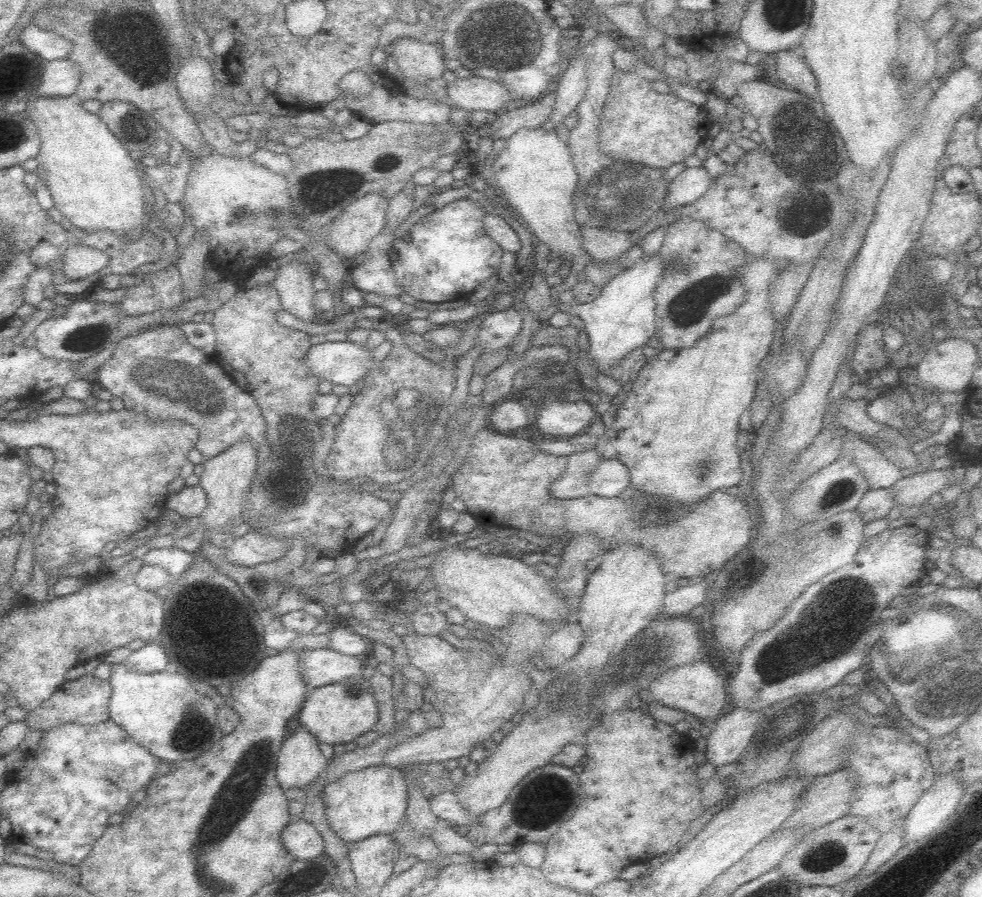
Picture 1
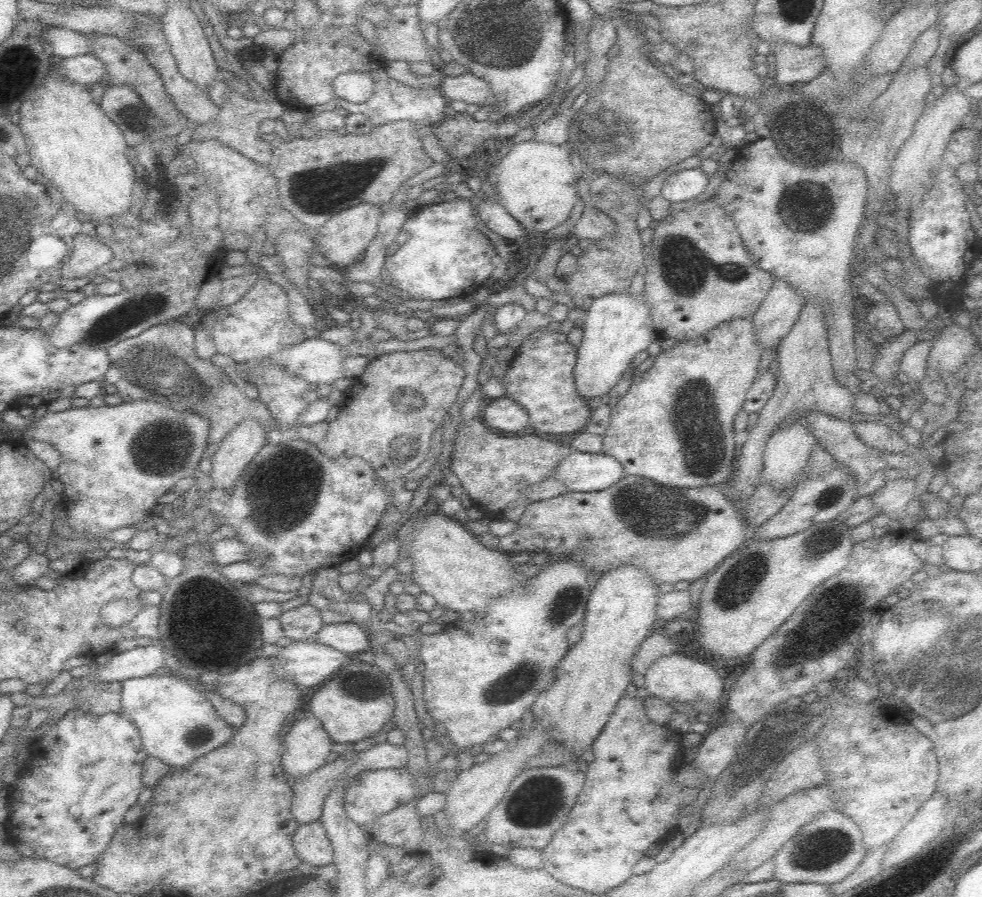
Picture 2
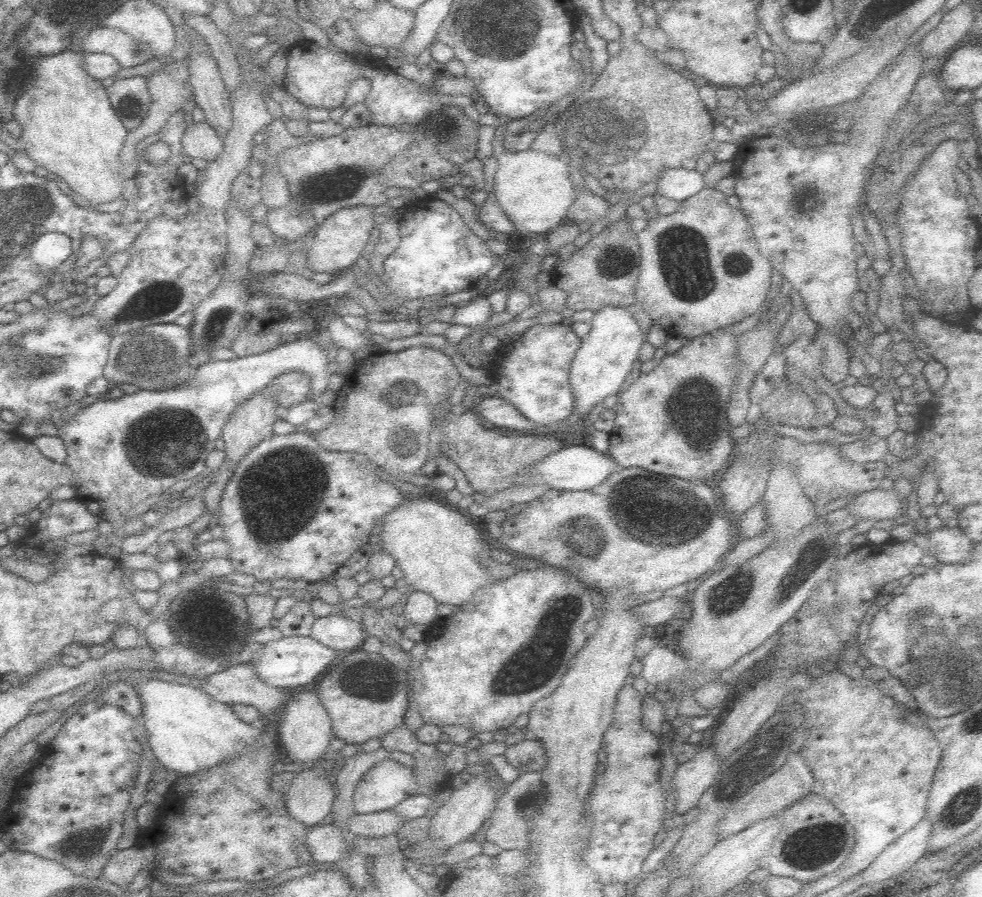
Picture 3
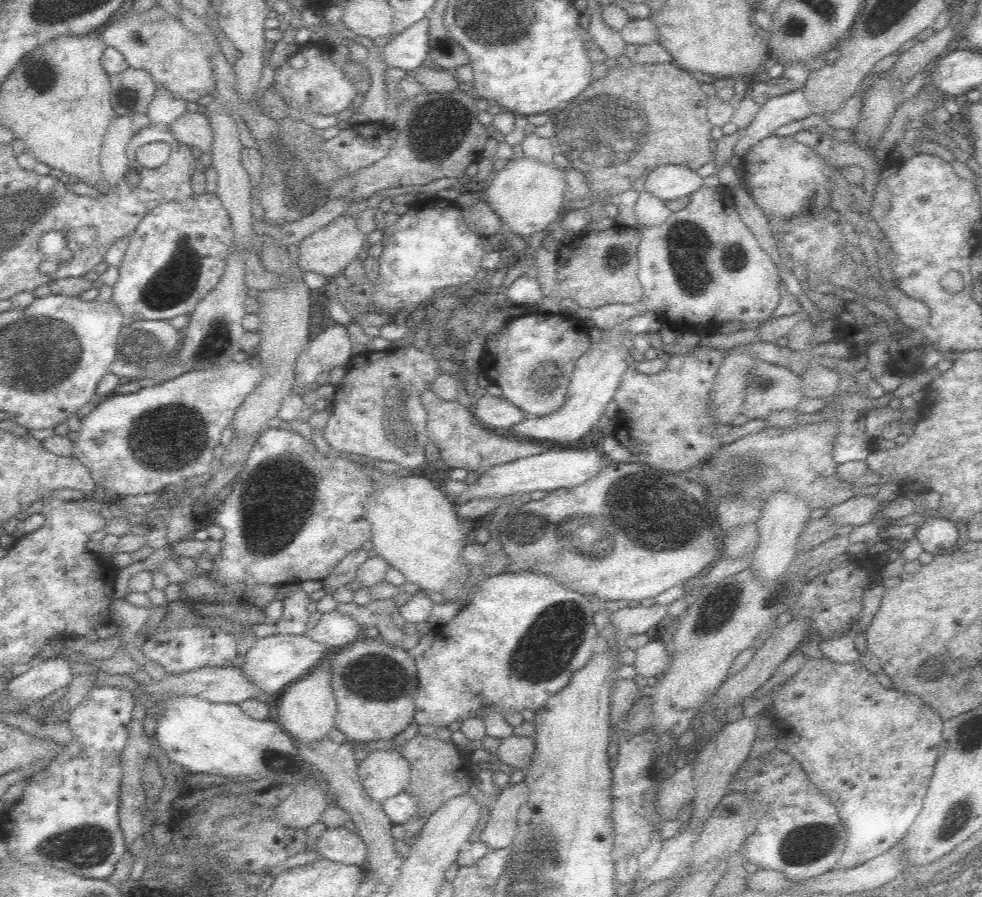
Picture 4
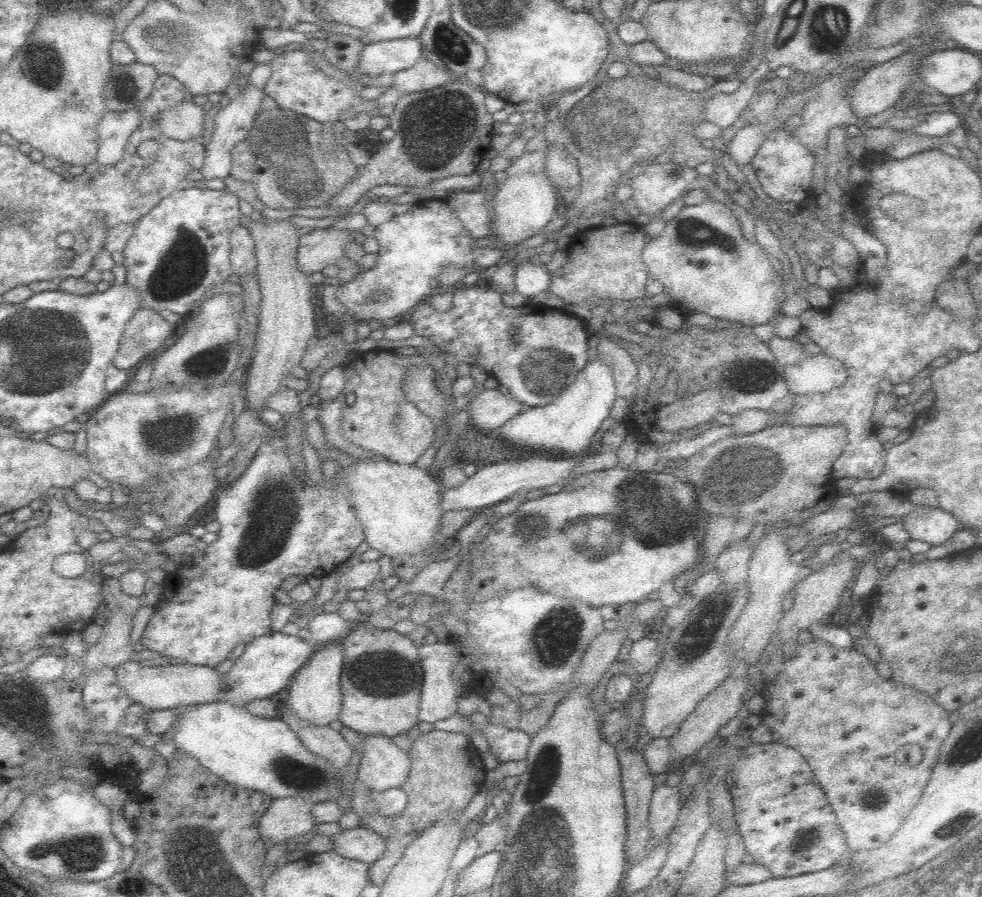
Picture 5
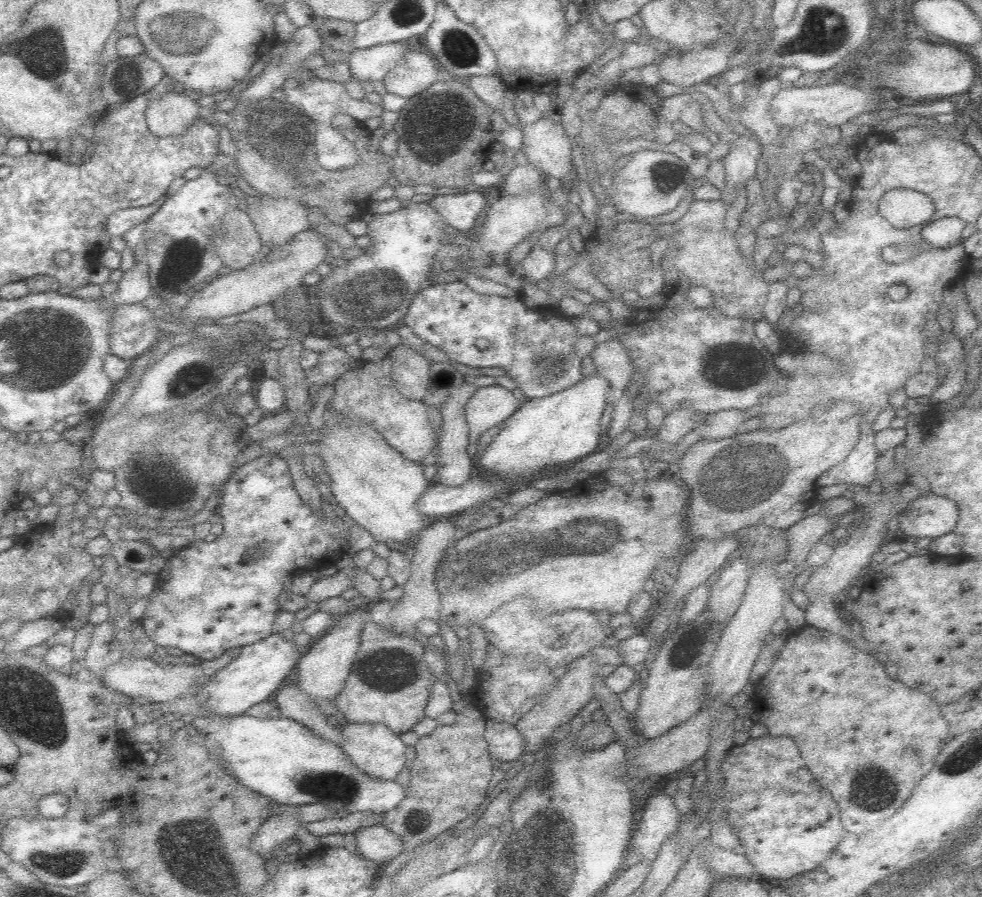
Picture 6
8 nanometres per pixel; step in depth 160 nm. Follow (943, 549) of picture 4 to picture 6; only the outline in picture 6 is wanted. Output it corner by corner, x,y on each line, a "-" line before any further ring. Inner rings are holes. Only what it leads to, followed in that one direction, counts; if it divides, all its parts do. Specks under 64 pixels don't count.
930,492
910,501
896,518
904,534
935,539
956,527
959,514
952,499

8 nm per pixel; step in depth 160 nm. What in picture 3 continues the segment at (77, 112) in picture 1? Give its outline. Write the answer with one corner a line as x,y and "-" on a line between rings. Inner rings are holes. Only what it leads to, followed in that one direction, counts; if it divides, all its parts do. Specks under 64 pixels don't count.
64,50
41,57
26,90
14,104
14,119
23,129
19,140
36,166
54,172
68,188
92,204
120,198
122,183
119,154
128,130
111,106
100,80
90,77
84,67
82,50

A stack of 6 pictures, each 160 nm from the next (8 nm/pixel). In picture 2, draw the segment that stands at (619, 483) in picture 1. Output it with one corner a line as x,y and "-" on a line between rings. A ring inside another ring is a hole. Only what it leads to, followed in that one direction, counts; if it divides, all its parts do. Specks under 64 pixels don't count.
572,451
560,461
554,476
574,492
598,492
622,477
623,466
611,456
600,453

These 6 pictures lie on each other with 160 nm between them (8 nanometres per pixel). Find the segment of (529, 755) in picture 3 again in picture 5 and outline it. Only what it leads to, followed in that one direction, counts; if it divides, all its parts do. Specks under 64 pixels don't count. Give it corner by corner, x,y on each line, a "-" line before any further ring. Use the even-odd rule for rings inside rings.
488,723
481,733
487,739
490,752
499,762
522,760
527,756
531,736
518,729
510,730
502,725

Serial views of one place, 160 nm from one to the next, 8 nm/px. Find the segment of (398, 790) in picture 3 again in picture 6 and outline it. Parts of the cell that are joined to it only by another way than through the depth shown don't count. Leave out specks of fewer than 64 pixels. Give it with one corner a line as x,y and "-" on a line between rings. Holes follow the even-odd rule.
348,723
341,736
341,747
354,765
376,779
387,781
398,780
398,774
406,764
405,746
394,731
384,723

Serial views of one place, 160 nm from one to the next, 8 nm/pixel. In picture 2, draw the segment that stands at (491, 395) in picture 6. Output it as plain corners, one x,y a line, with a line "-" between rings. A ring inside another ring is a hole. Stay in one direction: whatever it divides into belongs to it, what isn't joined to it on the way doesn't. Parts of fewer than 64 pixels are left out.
506,396
487,401
482,411
484,425
495,433
520,432
530,425
528,413

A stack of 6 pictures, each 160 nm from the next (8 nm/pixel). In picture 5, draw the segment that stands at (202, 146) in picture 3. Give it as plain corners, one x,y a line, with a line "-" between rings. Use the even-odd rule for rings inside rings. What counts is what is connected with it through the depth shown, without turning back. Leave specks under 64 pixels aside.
202,100
178,102
160,114
160,132
170,139
186,141
204,137
206,112
200,108

